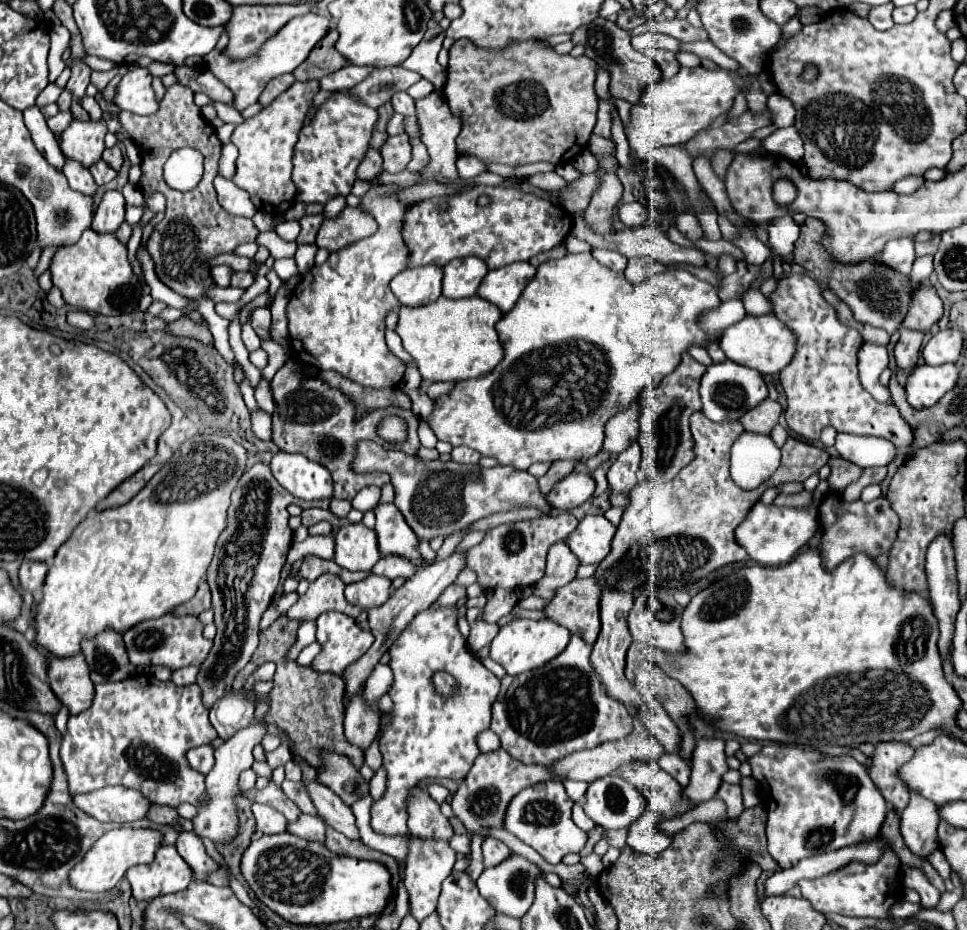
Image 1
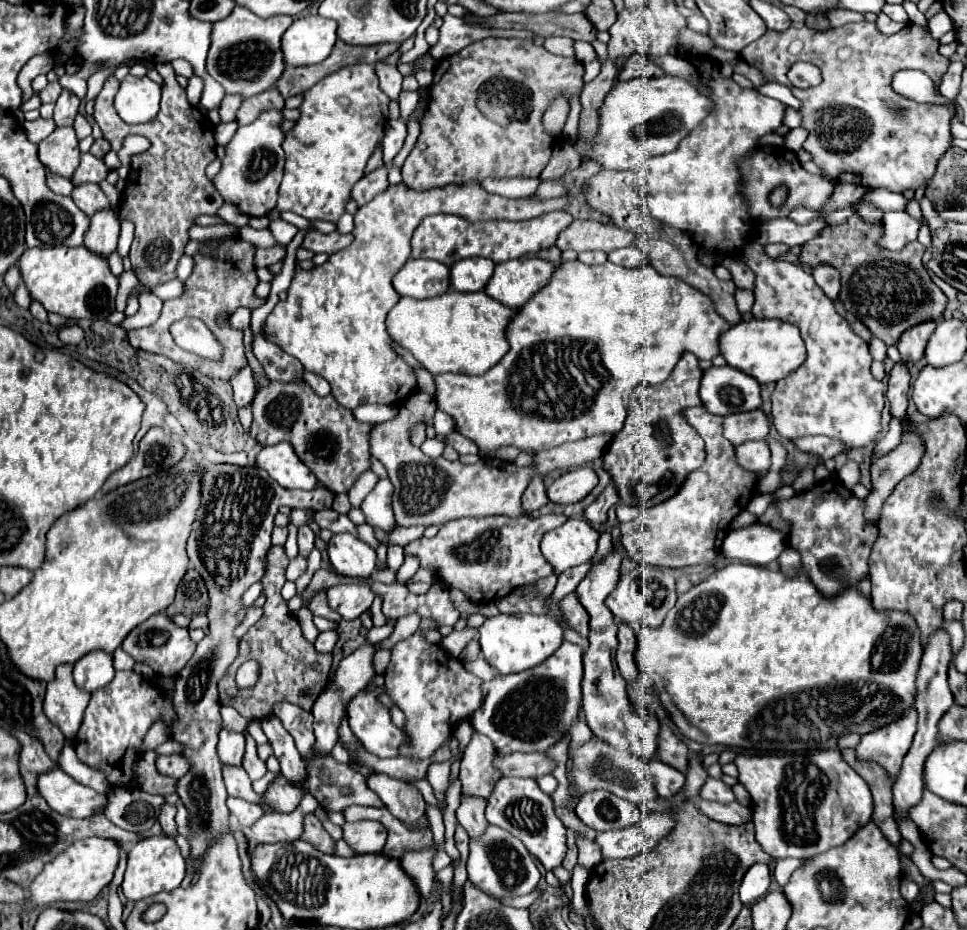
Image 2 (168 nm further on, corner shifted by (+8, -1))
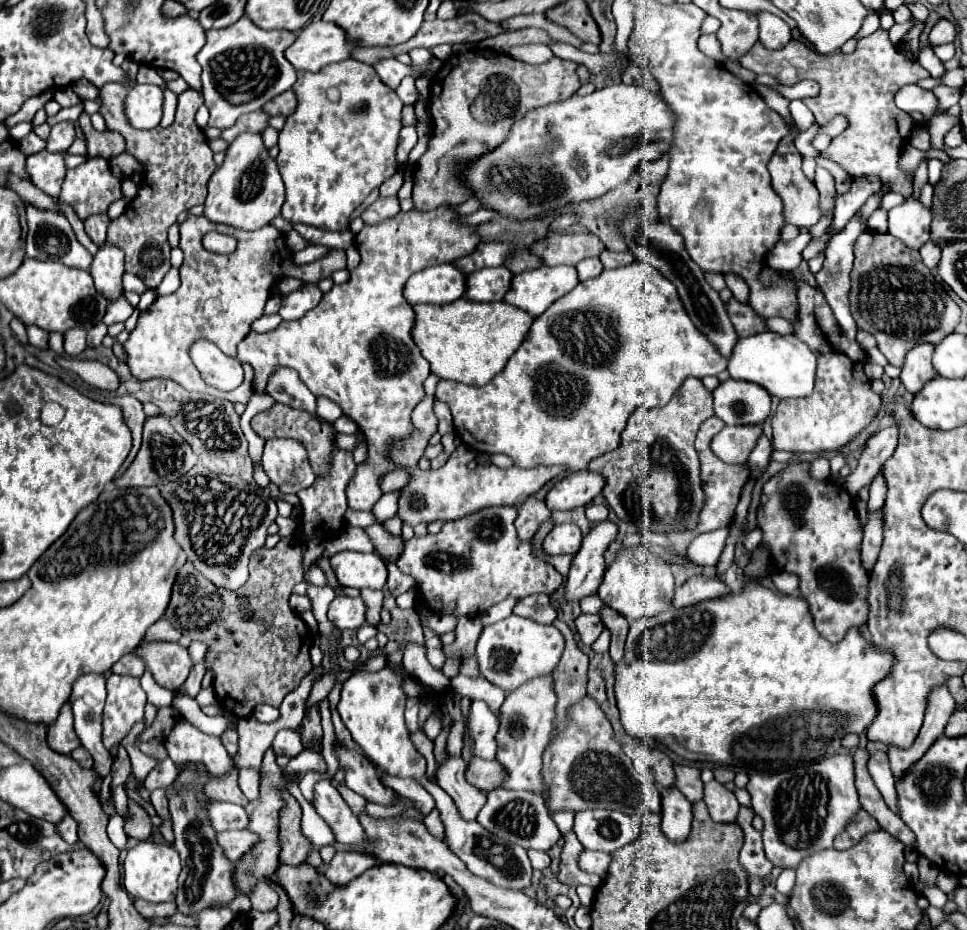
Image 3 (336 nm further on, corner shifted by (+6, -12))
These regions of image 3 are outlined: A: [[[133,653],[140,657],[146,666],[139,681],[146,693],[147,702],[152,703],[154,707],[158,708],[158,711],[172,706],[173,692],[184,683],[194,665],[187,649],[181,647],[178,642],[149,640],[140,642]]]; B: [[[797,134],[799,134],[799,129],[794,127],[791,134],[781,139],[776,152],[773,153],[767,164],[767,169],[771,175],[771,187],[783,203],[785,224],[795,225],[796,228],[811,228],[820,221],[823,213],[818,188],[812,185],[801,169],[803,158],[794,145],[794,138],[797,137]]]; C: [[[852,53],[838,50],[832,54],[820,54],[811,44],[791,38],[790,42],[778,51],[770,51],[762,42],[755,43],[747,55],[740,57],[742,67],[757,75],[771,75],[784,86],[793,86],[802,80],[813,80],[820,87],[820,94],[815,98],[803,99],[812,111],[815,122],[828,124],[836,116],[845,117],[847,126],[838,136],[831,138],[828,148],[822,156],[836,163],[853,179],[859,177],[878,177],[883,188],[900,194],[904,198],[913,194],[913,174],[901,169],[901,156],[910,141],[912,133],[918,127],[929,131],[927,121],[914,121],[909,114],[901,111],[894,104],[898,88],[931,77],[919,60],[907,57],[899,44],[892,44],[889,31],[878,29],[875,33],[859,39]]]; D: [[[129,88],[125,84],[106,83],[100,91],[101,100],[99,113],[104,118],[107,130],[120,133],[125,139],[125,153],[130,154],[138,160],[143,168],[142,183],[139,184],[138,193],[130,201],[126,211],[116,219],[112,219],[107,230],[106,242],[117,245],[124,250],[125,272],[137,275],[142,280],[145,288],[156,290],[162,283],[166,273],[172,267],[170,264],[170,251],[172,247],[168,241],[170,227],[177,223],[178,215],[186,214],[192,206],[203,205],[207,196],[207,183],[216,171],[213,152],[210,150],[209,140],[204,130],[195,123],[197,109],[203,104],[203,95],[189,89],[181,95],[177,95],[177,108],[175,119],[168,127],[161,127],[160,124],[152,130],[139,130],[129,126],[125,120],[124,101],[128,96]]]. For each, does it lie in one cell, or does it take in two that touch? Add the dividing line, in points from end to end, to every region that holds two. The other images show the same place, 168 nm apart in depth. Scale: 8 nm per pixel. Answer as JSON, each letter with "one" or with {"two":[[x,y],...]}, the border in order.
{"A":{"two":[[146,670],[158,685],[172,692]]},"B":"one","C":"one","D":"one"}

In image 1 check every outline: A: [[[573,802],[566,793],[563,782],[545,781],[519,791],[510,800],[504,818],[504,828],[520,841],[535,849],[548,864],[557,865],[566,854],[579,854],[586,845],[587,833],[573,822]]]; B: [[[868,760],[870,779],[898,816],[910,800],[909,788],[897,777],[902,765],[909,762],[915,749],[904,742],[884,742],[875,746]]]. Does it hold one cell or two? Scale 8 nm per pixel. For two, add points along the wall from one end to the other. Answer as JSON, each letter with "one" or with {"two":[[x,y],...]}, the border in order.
{"A":"one","B":"one"}

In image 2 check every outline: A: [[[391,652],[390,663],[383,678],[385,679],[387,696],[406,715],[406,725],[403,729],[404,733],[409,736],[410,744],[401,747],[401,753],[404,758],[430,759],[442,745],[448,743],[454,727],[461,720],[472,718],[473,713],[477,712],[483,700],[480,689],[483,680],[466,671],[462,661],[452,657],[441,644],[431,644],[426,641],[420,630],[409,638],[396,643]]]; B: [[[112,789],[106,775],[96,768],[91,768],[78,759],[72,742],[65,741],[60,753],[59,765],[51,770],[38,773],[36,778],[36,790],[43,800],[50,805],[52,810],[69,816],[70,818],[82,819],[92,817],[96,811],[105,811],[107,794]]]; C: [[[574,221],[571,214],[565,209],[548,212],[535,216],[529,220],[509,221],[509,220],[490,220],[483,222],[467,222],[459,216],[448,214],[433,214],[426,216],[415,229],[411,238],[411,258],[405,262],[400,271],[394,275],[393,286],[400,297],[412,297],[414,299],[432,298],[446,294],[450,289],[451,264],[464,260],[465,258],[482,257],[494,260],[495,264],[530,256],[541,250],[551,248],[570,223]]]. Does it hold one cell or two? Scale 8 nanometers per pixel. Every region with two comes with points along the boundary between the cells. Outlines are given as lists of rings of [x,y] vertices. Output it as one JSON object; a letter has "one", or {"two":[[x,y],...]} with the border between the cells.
{"A":"one","B":{"two":[[57,766],[79,783],[90,786],[104,795]]},"C":{"two":[[411,257],[438,259],[450,266]]}}

